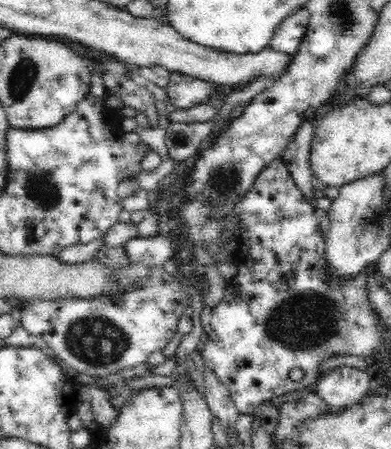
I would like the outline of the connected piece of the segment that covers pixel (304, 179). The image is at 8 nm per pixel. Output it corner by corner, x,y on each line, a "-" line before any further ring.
308,121
301,123
299,129
295,131
294,138
291,139
282,153
282,158
286,161
291,177
299,188
300,194
317,213
318,199
315,197
315,187
311,182
313,171
311,171
310,151
313,137
314,127

